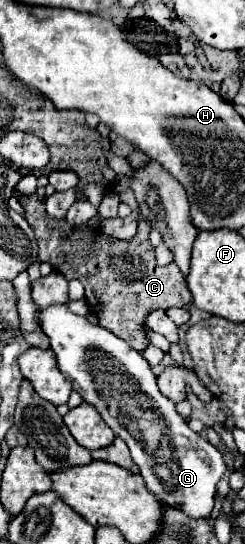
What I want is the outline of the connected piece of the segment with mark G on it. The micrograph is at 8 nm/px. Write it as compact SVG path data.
M67 305L39 309L39 325L49 337L59 371L99 411L113 433L127 443L147 491L157 495L165 505L181 509L191 519L209 519L215 505L217 481L227 467L217 447L191 431L177 413L175 403L161 395L157 377L145 357L115 333L101 325L91 325L83 315L75 315Z

